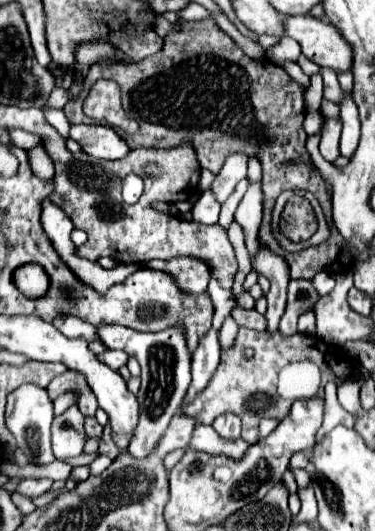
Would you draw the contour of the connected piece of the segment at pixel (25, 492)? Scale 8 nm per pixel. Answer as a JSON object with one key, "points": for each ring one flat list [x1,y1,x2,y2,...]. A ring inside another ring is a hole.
{"points":[[23,479,17,485,17,493,23,497,39,497,51,489,53,481,51,479]]}

